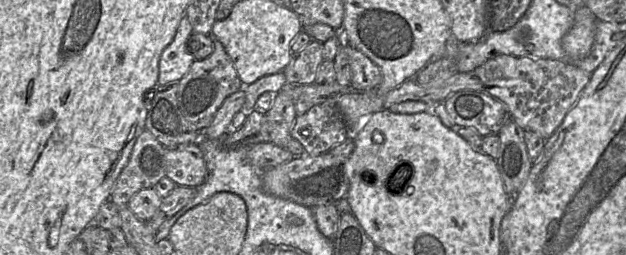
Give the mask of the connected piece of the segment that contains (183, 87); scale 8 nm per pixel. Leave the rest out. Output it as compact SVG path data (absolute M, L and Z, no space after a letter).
M212 33L208 35L214 44L213 53L203 60L194 60L188 73L178 81L178 106L185 118L197 130L207 128L224 100L242 87L241 80L224 46Z

